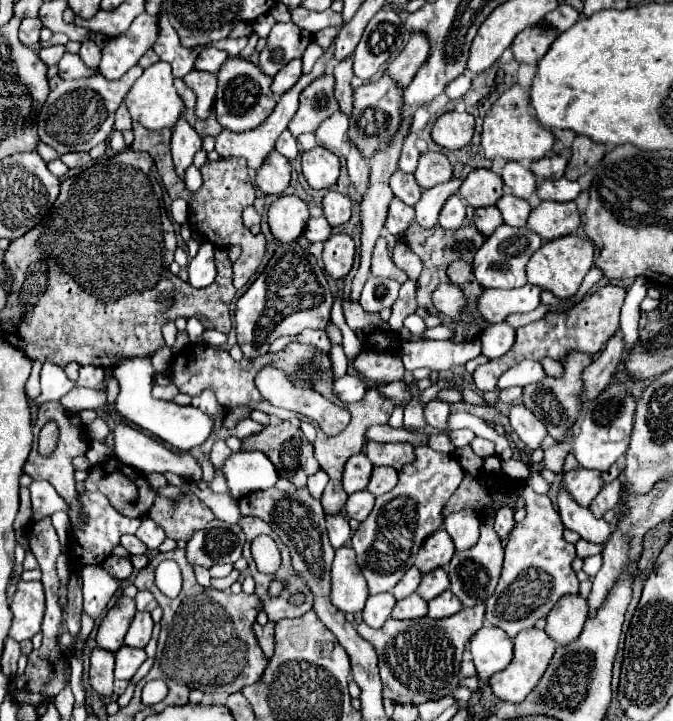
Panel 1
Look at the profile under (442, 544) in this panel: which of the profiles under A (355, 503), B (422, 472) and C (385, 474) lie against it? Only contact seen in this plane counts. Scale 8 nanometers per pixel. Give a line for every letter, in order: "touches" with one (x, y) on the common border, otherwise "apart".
A: apart
B: touches (424, 542)
C: apart

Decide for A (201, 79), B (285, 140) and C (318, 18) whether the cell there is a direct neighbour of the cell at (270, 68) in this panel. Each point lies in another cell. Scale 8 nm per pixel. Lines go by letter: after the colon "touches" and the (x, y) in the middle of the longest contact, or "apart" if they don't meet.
A: apart
B: apart
C: touches (301, 27)

